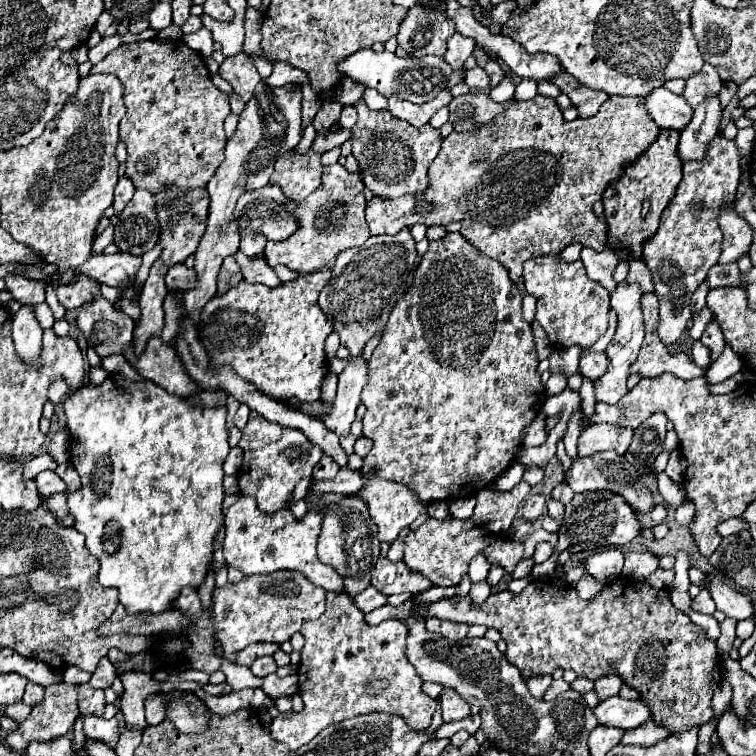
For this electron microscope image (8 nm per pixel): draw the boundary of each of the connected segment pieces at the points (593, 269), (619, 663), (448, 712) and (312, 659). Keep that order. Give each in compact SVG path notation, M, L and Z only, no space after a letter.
M582 249L582 263L586 267L586 273L592 281L602 283L608 291L612 291L616 287L612 273L616 269L616 265L620 263L616 251L604 249L604 251L594 251L594 249Z
M548 579L532 581L518 595L510 591L492 593L480 607L472 607L470 597L464 597L462 601L442 599L428 607L428 617L464 621L468 625L478 623L498 629L508 645L506 659L520 669L522 677L546 675L552 673L556 667L572 669L578 673L578 677L586 677L592 681L600 675L616 673L626 685L634 687L640 693L642 701L650 707L652 721L666 727L670 735L680 735L682 731L700 727L714 719L710 701L716 687L722 683L722 661L718 657L716 641L712 641L702 627L692 623L688 615L674 609L666 589L654 589L650 585L644 585L638 591L628 583L622 585L622 579L616 579L608 583L600 595L584 601L578 597L574 587L558 587L556 581Z
M444 689L440 699L442 699L444 723L460 721L460 719L466 719L470 715L470 705L454 689Z
M328 593L326 611L320 619L302 625L306 643L298 669L298 687L304 701L300 713L280 713L272 719L270 733L292 751L306 745L324 727L362 713L398 713L410 727L430 727L436 699L422 693L422 679L404 655L406 625L402 621L382 621L372 627L364 623L364 613L352 603L348 593Z

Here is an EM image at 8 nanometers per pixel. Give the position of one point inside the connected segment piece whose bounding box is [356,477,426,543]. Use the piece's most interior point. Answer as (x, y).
(393, 506)

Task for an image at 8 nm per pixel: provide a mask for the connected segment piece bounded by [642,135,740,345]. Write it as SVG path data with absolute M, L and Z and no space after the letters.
M716 135L706 149L706 155L698 161L684 163L684 177L676 189L674 199L662 213L658 231L642 245L642 259L652 271L654 293L660 299L660 323L658 337L664 345L680 341L692 319L690 297L698 285L706 279L706 271L718 263L722 253L722 231L718 231L718 207L736 197L740 183L740 153L734 141Z

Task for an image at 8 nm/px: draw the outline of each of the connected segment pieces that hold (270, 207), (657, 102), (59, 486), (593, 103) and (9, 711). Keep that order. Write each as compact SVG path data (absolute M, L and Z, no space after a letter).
M266 185L266 187L260 187L260 189L246 193L238 201L236 217L238 217L240 227L252 227L254 231L262 233L266 239L282 241L282 239L288 239L298 229L298 219L294 217L296 207L298 205L294 201L290 201L282 195L282 189L278 185Z
M664 87L644 97L644 101L654 123L660 129L684 129L694 115L694 109L686 103L686 99L682 99L680 95L674 95Z
M42 471L38 477L36 477L36 483L38 483L38 491L42 497L50 497L54 493L66 493L66 483L54 473L54 471Z
M566 75L566 79L554 79L554 85L566 93L572 101L572 105L578 109L578 117L580 119L588 119L590 115L596 115L600 105L608 99L608 95L604 91L594 91L586 85L582 87L574 87L574 83L580 83L578 79L574 79L574 75Z
M18 703L18 705L10 705L10 707L6 707L6 715L12 717L14 721L22 721L22 719L26 719L26 717L30 715L30 711L32 711L32 707L28 707L28 705L24 705L24 703Z

